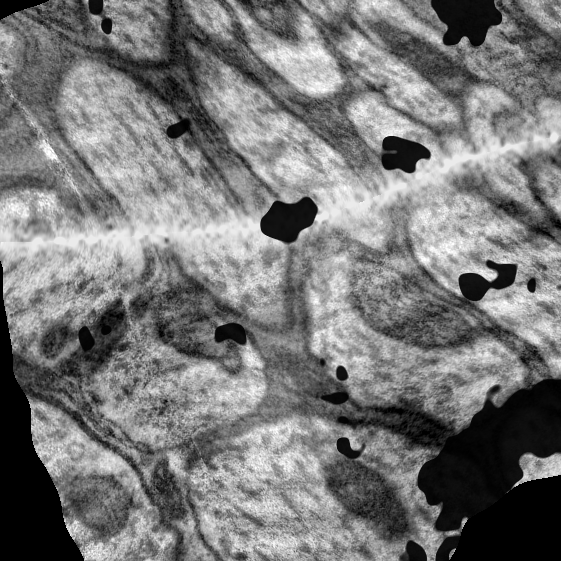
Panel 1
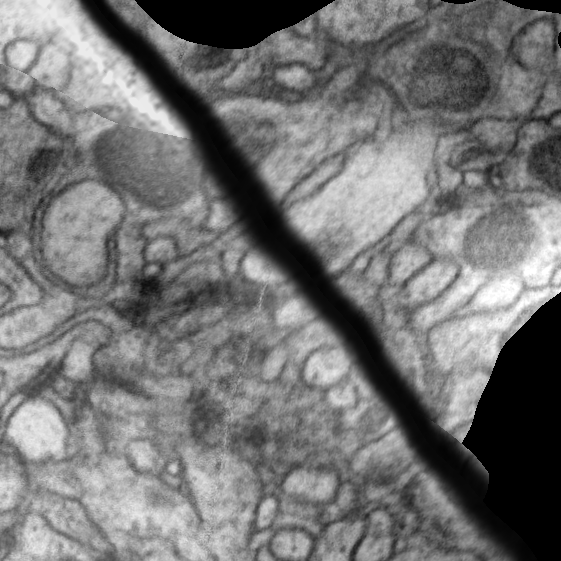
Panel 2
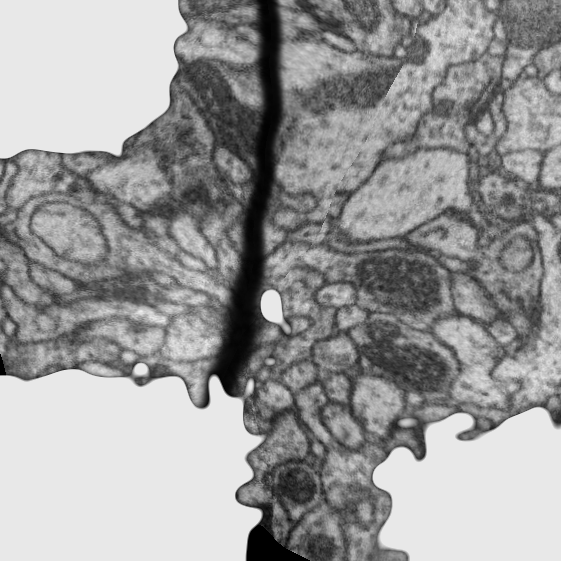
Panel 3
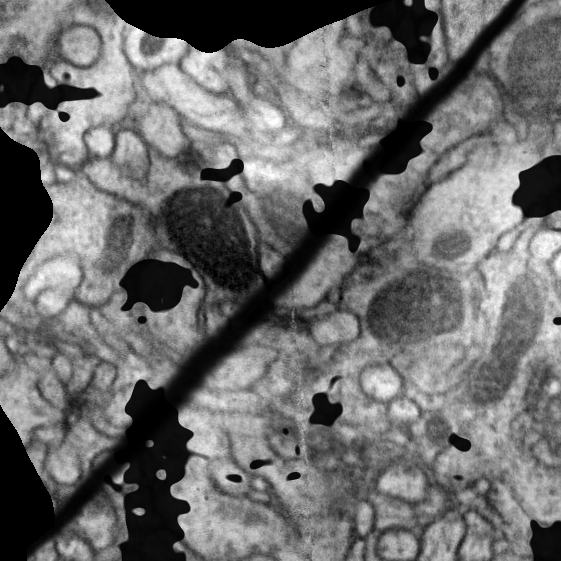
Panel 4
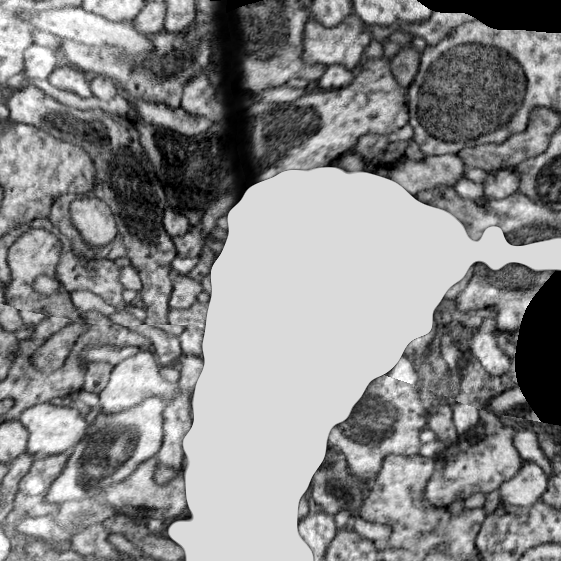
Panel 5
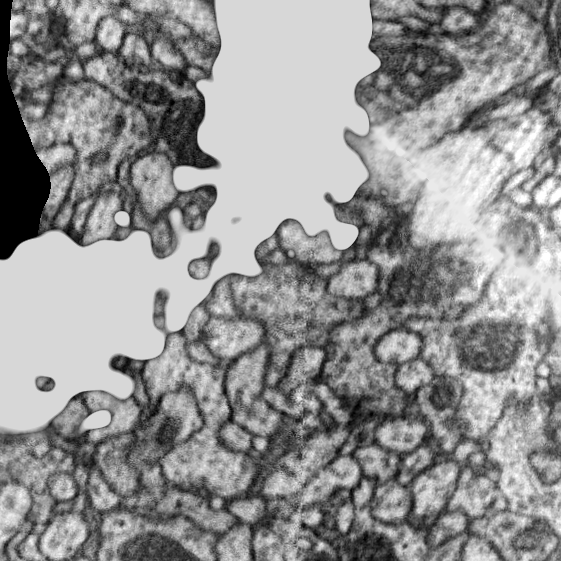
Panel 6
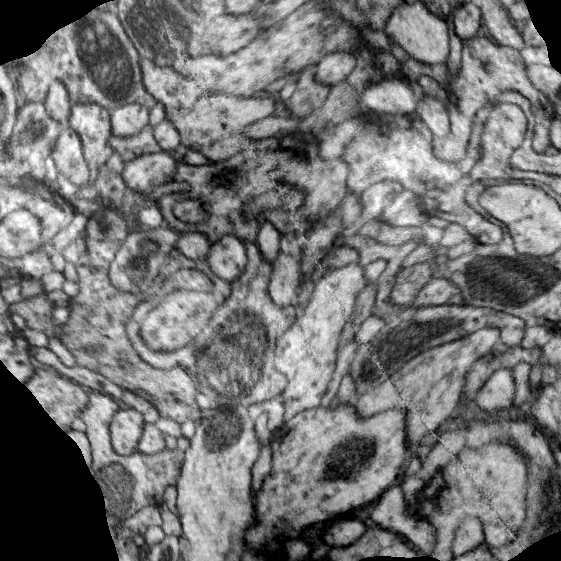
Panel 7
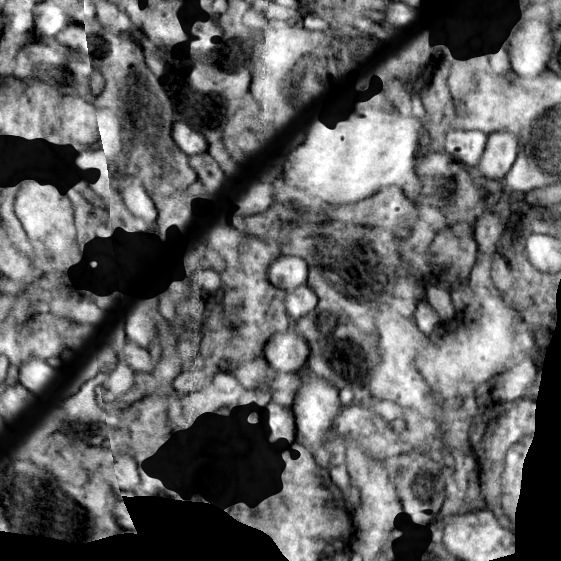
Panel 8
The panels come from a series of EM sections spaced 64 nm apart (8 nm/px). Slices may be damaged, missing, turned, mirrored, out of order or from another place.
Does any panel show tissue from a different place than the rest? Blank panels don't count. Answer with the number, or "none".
1

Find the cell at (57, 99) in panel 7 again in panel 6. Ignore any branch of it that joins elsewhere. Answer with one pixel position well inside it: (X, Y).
(450, 525)

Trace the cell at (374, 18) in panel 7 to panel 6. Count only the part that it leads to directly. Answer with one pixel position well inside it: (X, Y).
(112, 456)

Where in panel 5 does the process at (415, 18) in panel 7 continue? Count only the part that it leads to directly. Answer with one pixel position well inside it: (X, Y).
(55, 431)

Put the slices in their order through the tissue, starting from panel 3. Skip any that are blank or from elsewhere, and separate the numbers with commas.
3, 8, 5, 6, 4, 2, 7

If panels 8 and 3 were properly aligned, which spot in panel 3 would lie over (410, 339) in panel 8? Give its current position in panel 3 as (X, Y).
(488, 353)

